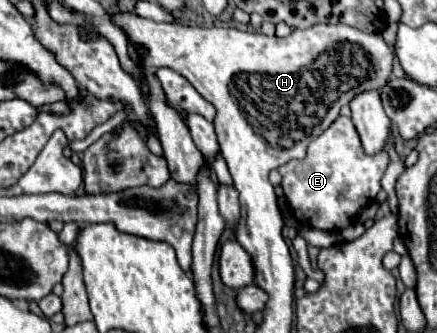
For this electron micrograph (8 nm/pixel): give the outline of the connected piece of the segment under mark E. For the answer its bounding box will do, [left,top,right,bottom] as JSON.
[279,116,387,232]

